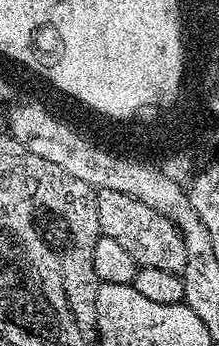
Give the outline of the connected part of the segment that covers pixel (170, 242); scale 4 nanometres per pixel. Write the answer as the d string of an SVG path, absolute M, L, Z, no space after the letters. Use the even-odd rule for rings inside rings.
M115 189L97 191L97 208L101 234L112 237L116 243L127 249L138 267L167 269L167 273L179 273L187 265L187 249L183 245L181 230L163 213L155 213L151 205L143 205L127 193L115 193Z

